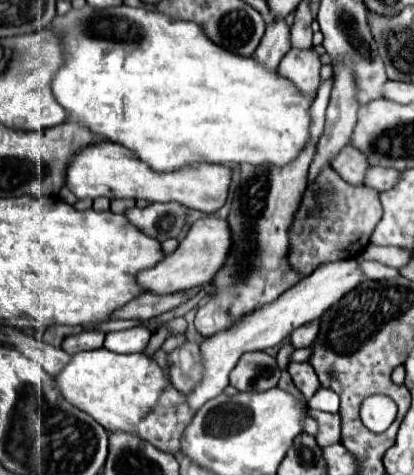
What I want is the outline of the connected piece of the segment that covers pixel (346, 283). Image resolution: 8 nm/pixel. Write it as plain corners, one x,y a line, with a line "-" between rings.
343,259
333,263
319,265
309,277
295,283
295,287
287,289
281,297
277,297
273,303
253,311
251,315
245,315
239,323
235,323
231,329
221,331
219,335
213,335
201,343
201,355
203,355
203,381
187,395
187,403
191,409
203,407
211,397
217,397
223,393
223,389
229,385
229,373
237,365
239,357
245,351
263,351
269,347
279,345
287,335
291,335
293,329
319,319
323,311
327,311
335,301
339,301
347,291
353,291
361,281
365,279
359,263
355,259

